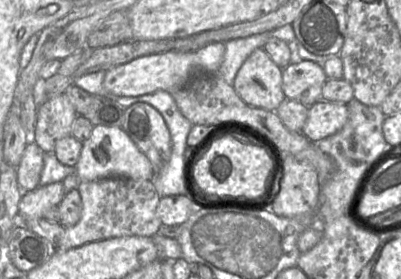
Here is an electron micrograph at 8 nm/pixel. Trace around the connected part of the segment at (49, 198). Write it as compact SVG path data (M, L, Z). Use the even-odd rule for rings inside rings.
M63 182L38 186L21 198L18 215L24 221L43 218L49 208L60 204L65 194Z

